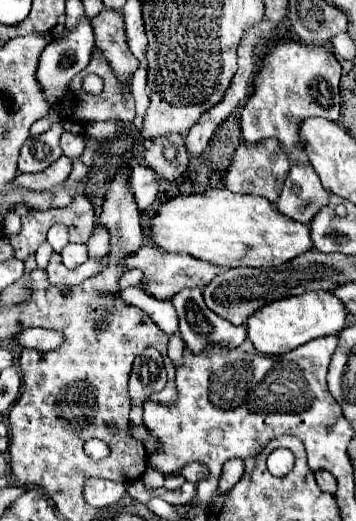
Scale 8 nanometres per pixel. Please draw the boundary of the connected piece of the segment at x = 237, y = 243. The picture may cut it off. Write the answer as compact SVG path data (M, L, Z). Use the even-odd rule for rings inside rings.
M206 190L204 194L190 196L174 196L166 204L162 204L150 220L150 238L152 242L166 252L186 252L198 260L212 262L224 268L238 266L280 266L298 254L312 248L310 228L306 224L294 222L282 216L266 198L250 196L250 194L234 194L230 190Z

